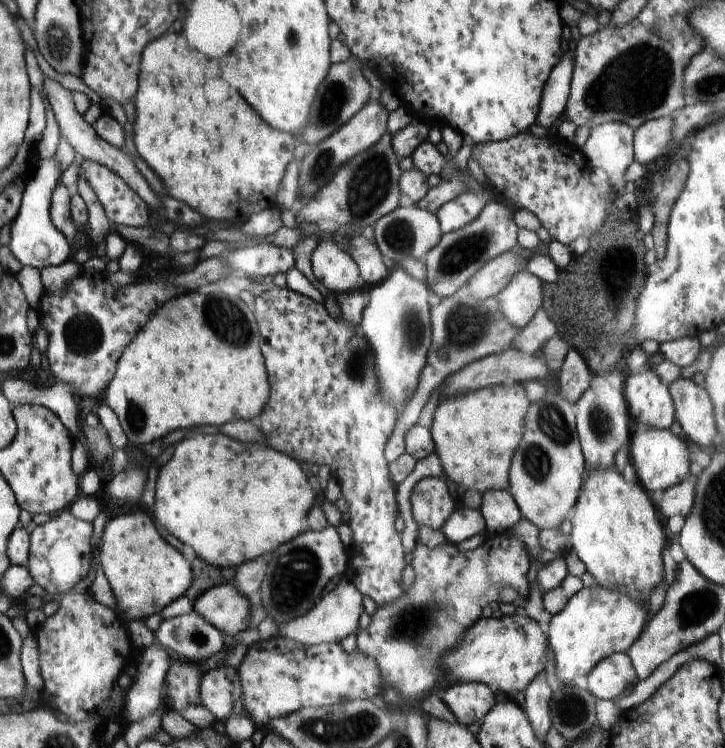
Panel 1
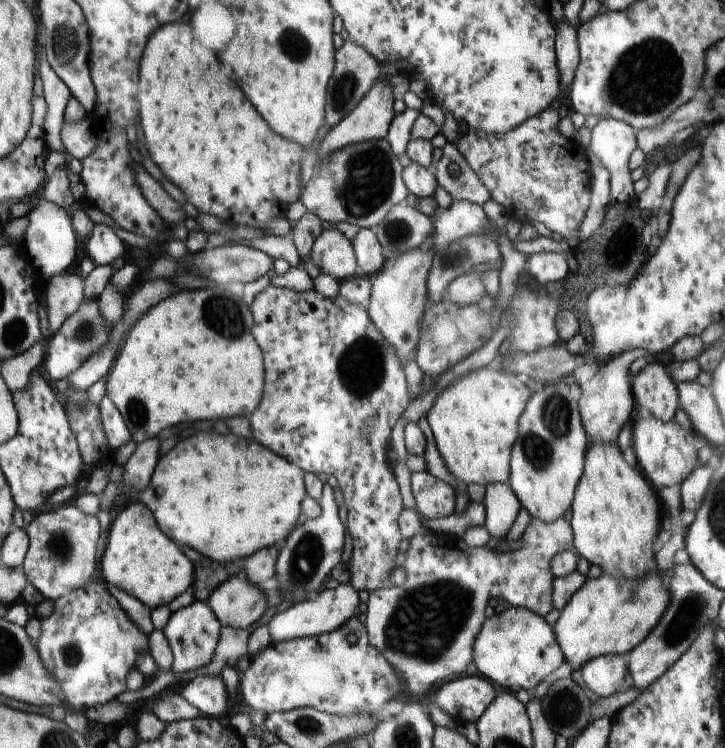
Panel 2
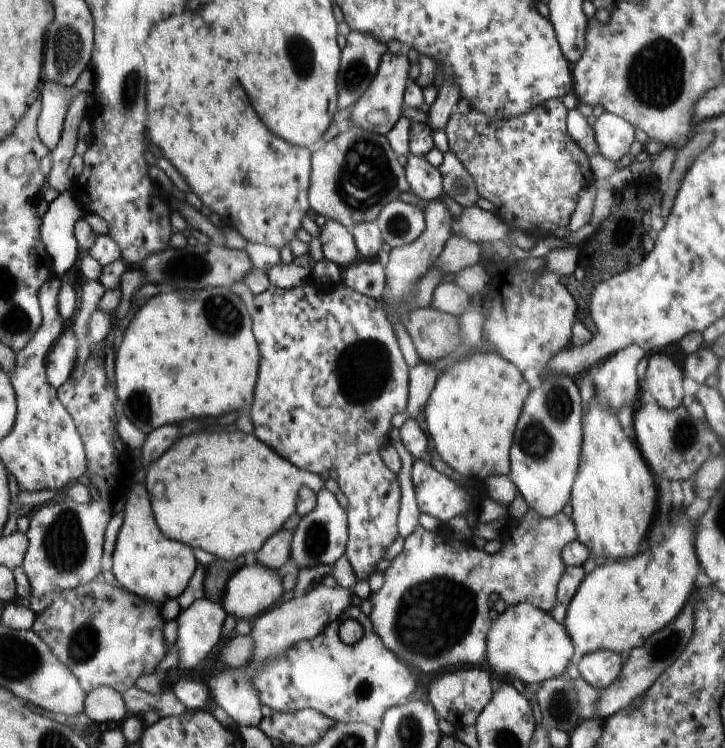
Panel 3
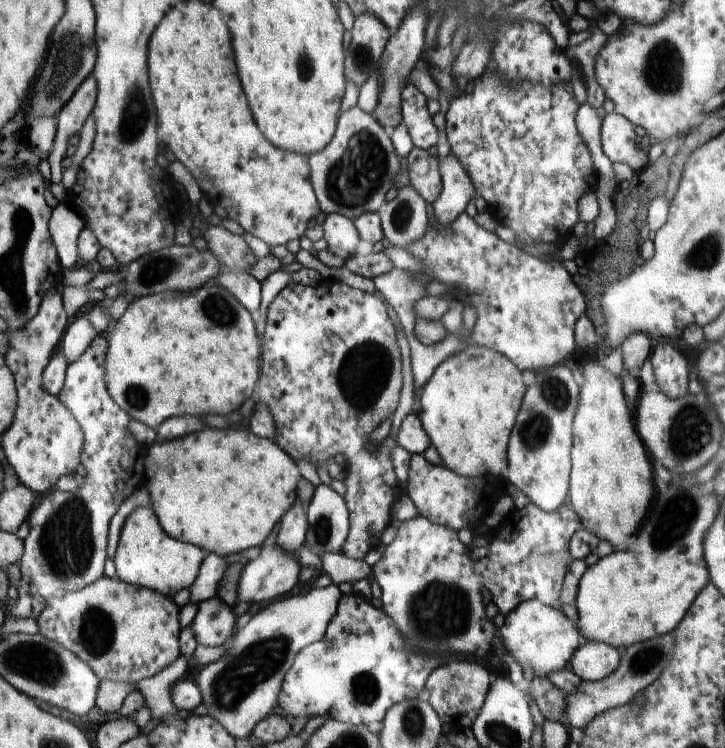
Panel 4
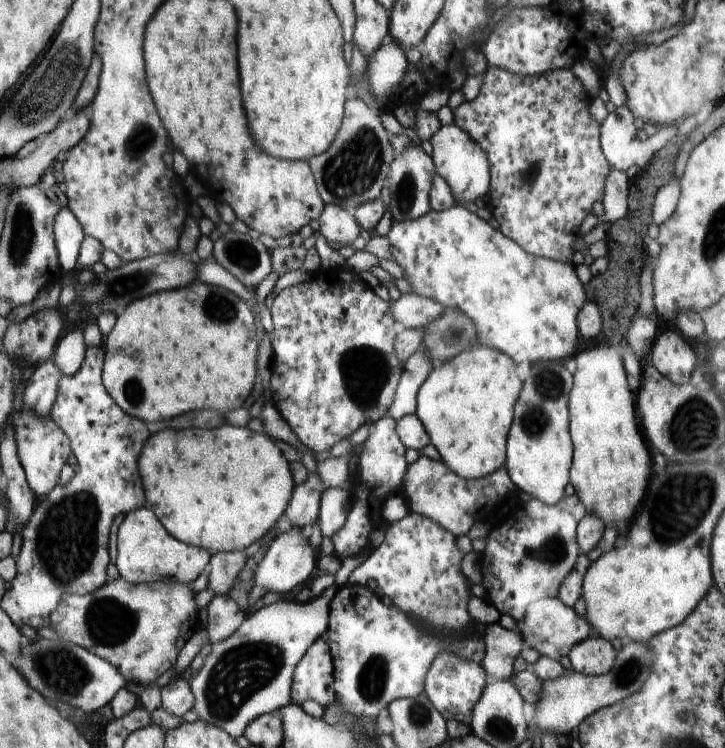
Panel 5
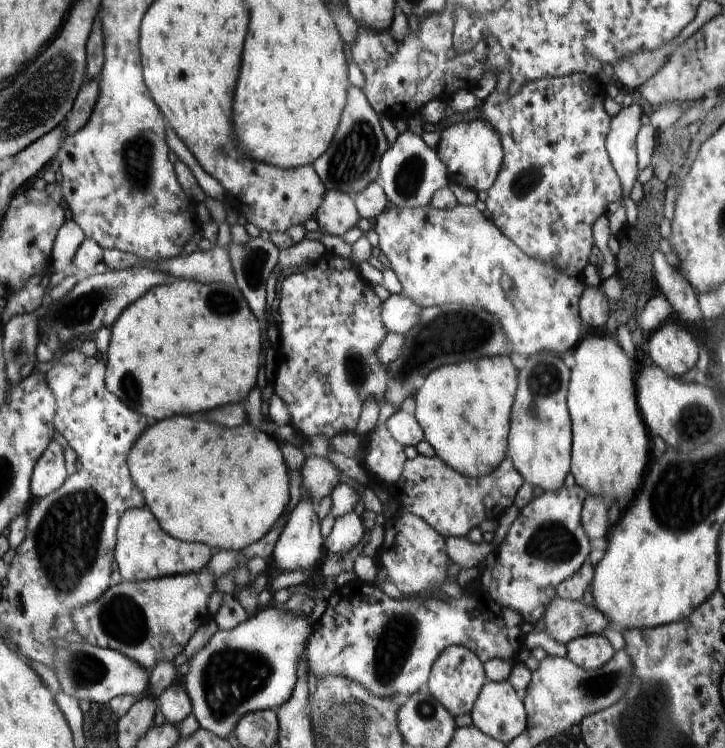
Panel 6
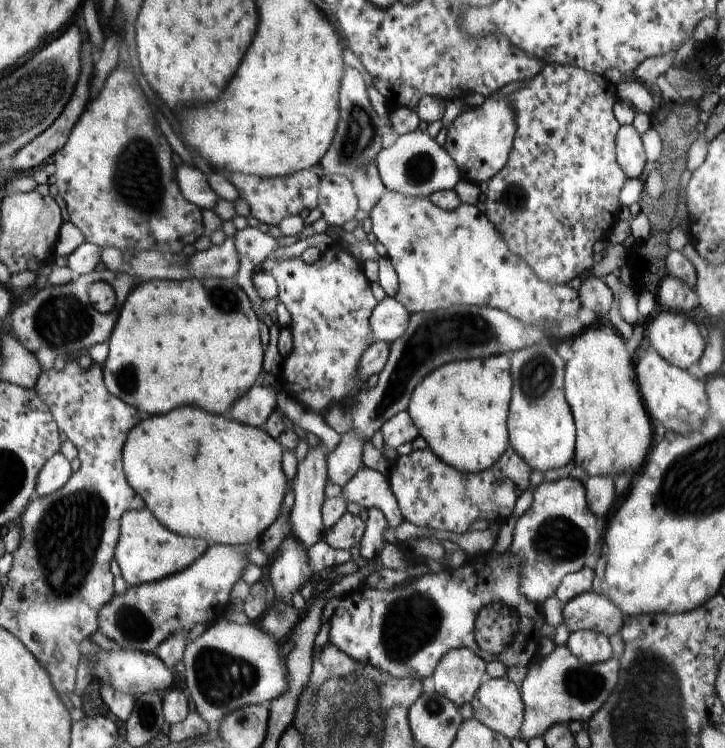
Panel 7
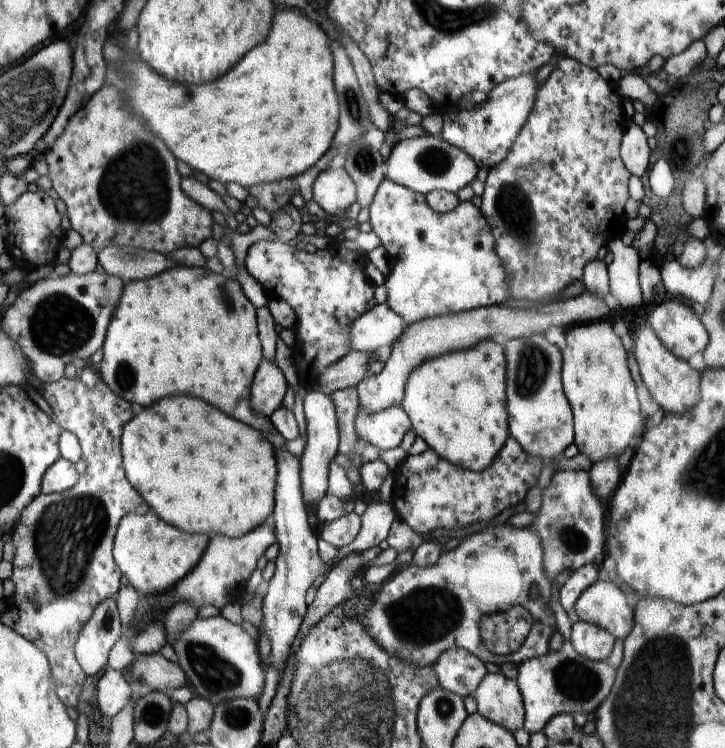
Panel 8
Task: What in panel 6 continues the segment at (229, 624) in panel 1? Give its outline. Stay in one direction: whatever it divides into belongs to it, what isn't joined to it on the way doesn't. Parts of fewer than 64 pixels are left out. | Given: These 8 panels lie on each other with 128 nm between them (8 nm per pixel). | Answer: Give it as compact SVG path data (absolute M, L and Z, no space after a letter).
M302 493L300 502L290 512L285 523L285 528L276 542L274 552L272 552L272 562L280 572L313 572L320 565L324 536L321 532L321 521L314 510L314 502Z

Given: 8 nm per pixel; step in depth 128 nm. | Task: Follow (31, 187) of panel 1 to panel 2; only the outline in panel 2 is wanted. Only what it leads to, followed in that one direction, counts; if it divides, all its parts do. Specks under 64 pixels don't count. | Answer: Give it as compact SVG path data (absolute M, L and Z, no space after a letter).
M40 190L35 197L37 198L36 204L26 215L28 226L19 242L32 258L33 264L40 268L43 279L51 279L56 274L62 274L64 270L68 270L68 266L72 264L72 260L76 256L76 252L74 252L76 238L72 232L72 222L71 217L68 216L68 210L42 198Z

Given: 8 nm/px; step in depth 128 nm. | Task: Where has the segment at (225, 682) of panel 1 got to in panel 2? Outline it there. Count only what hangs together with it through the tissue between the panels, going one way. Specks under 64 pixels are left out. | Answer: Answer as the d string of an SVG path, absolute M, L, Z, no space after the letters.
M205 675L192 677L187 680L181 696L201 715L220 718L224 710L228 712L228 692L220 678Z

